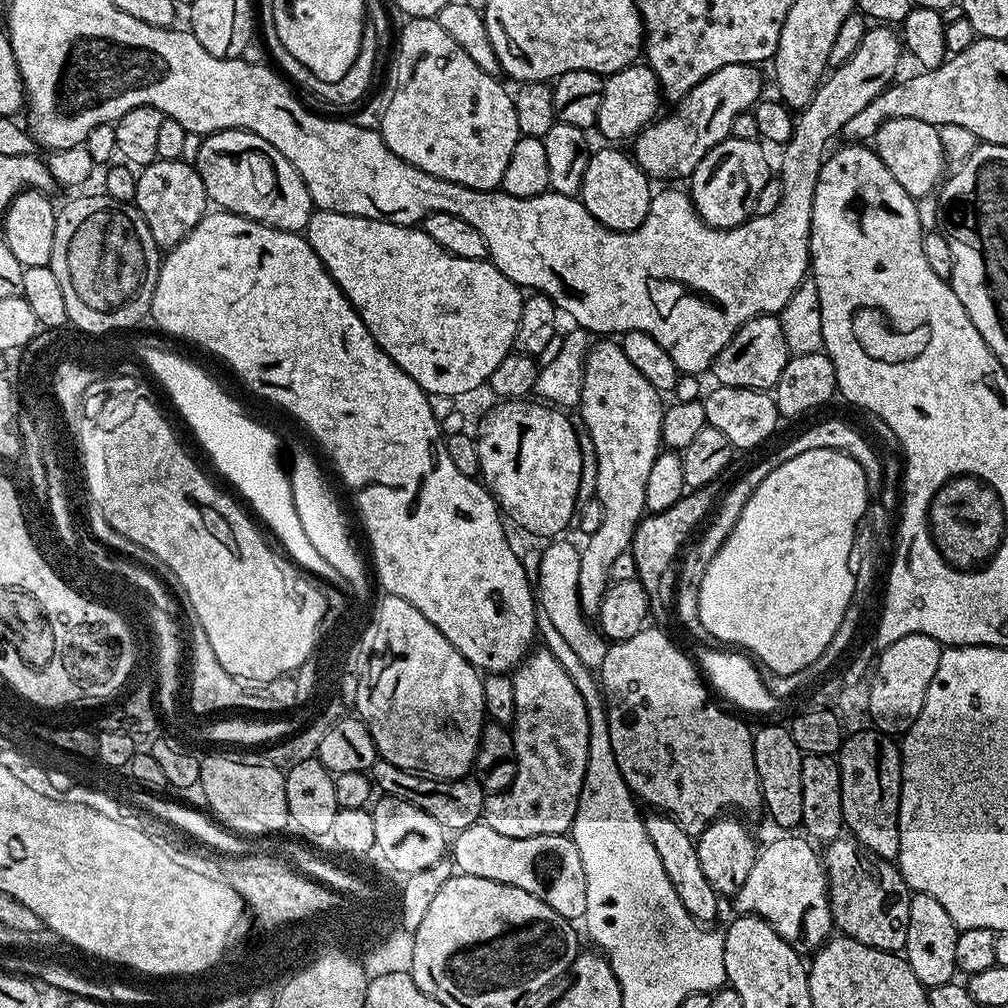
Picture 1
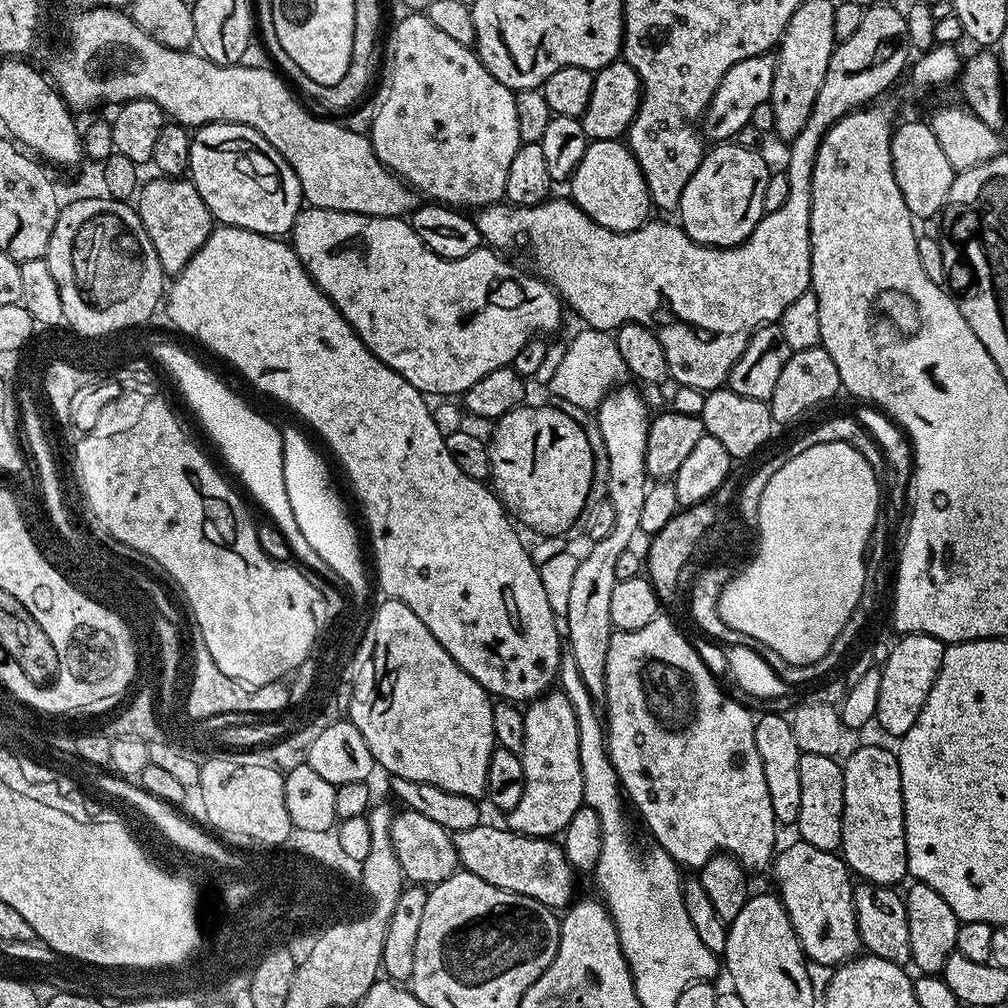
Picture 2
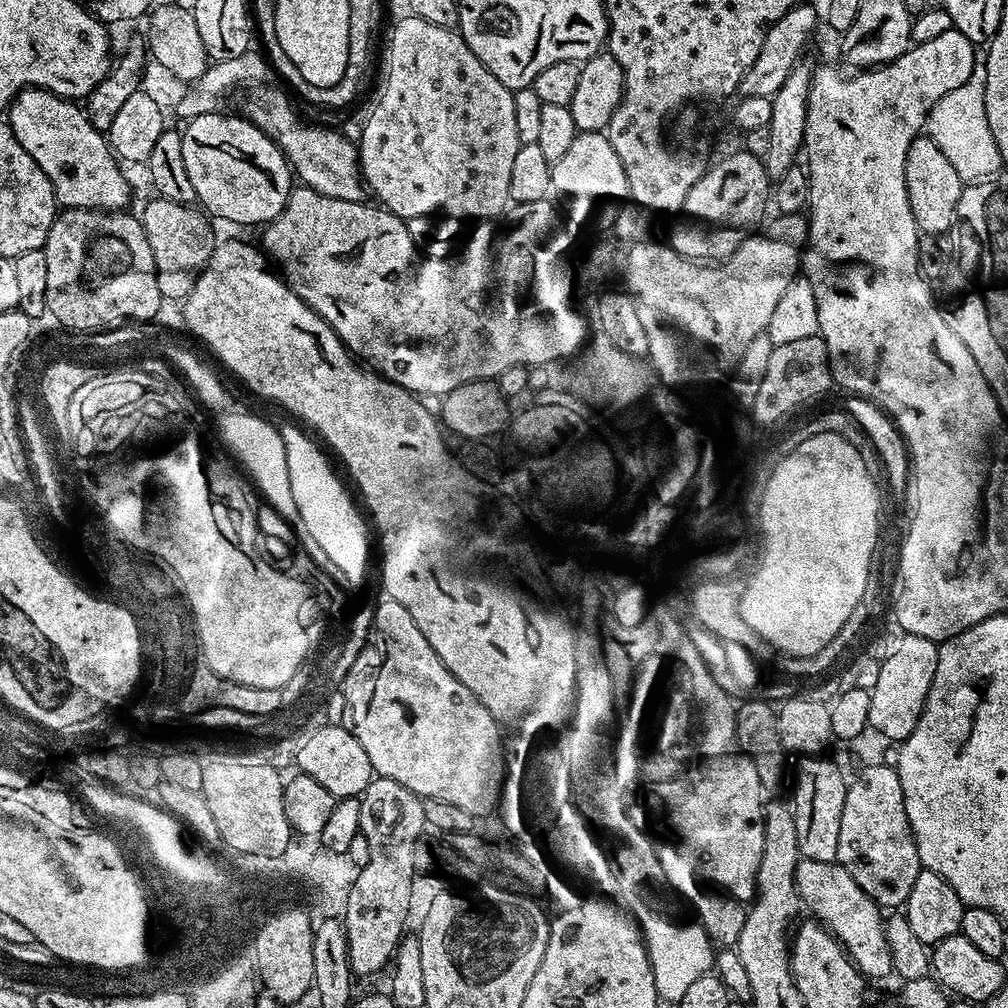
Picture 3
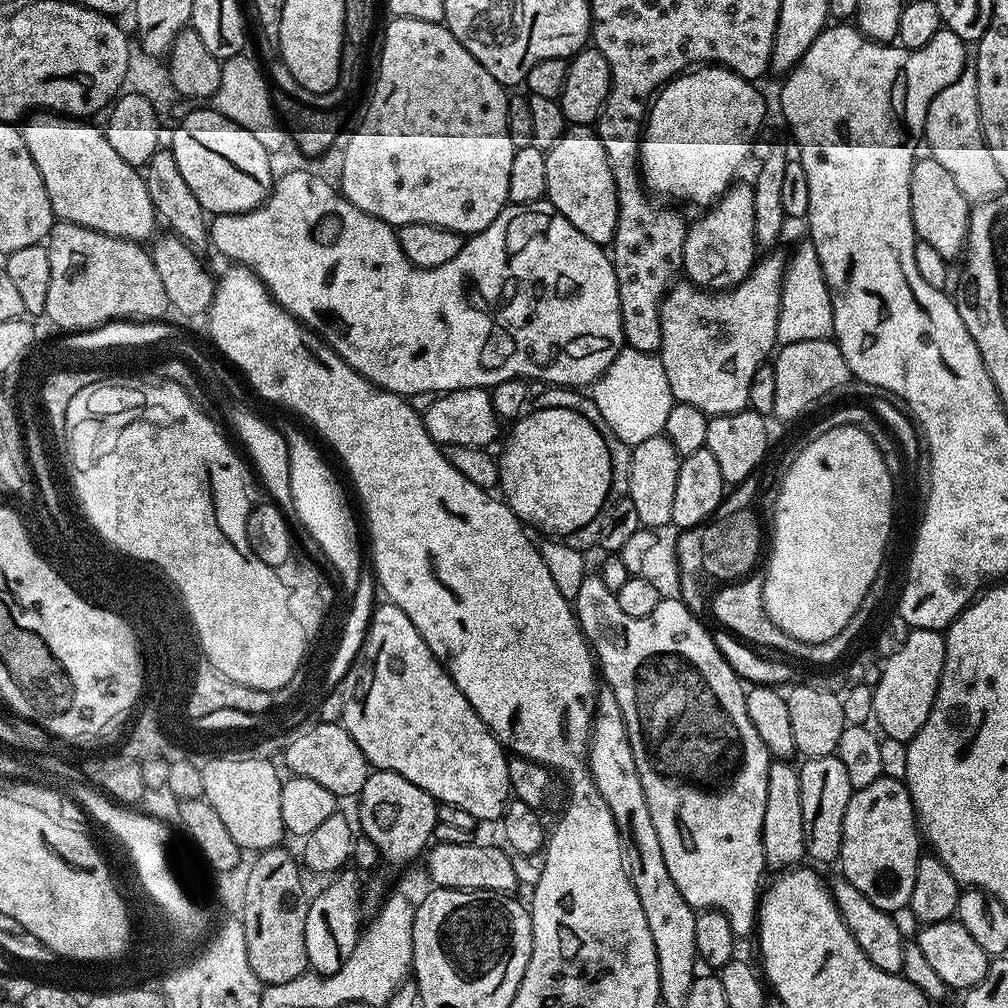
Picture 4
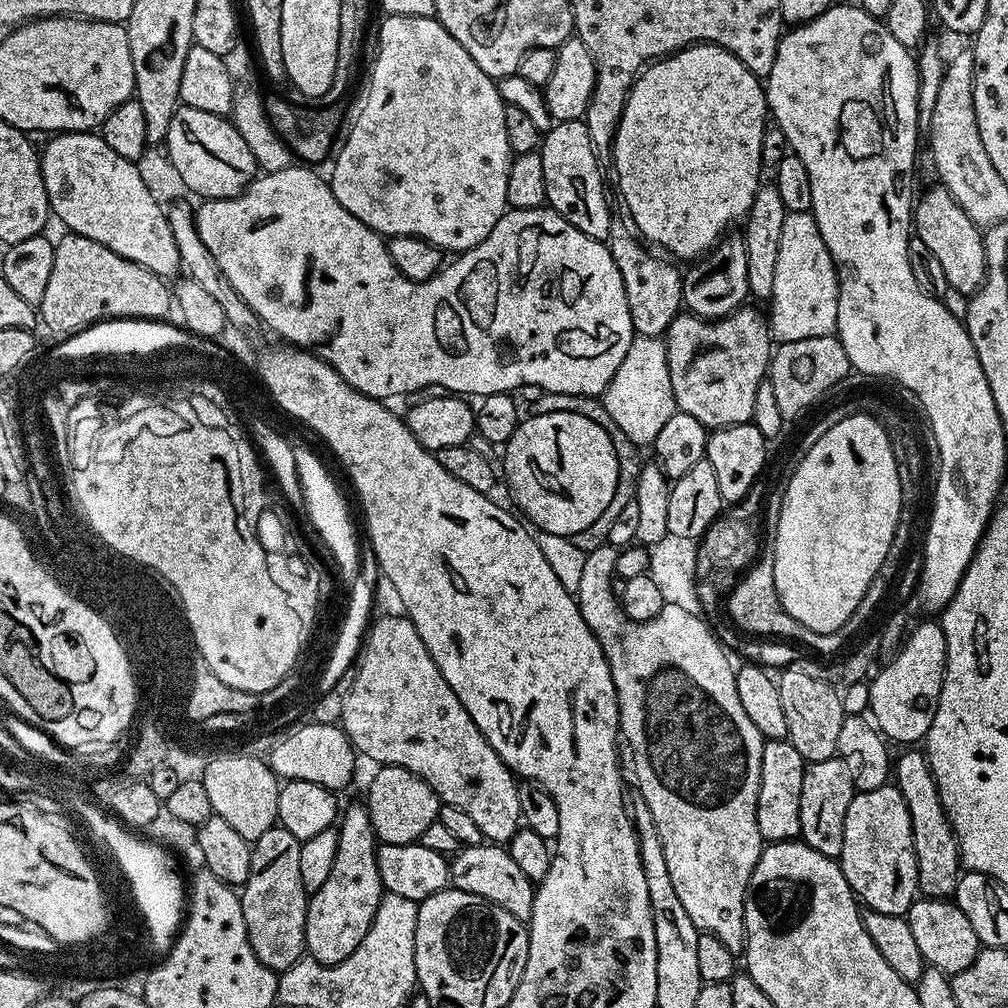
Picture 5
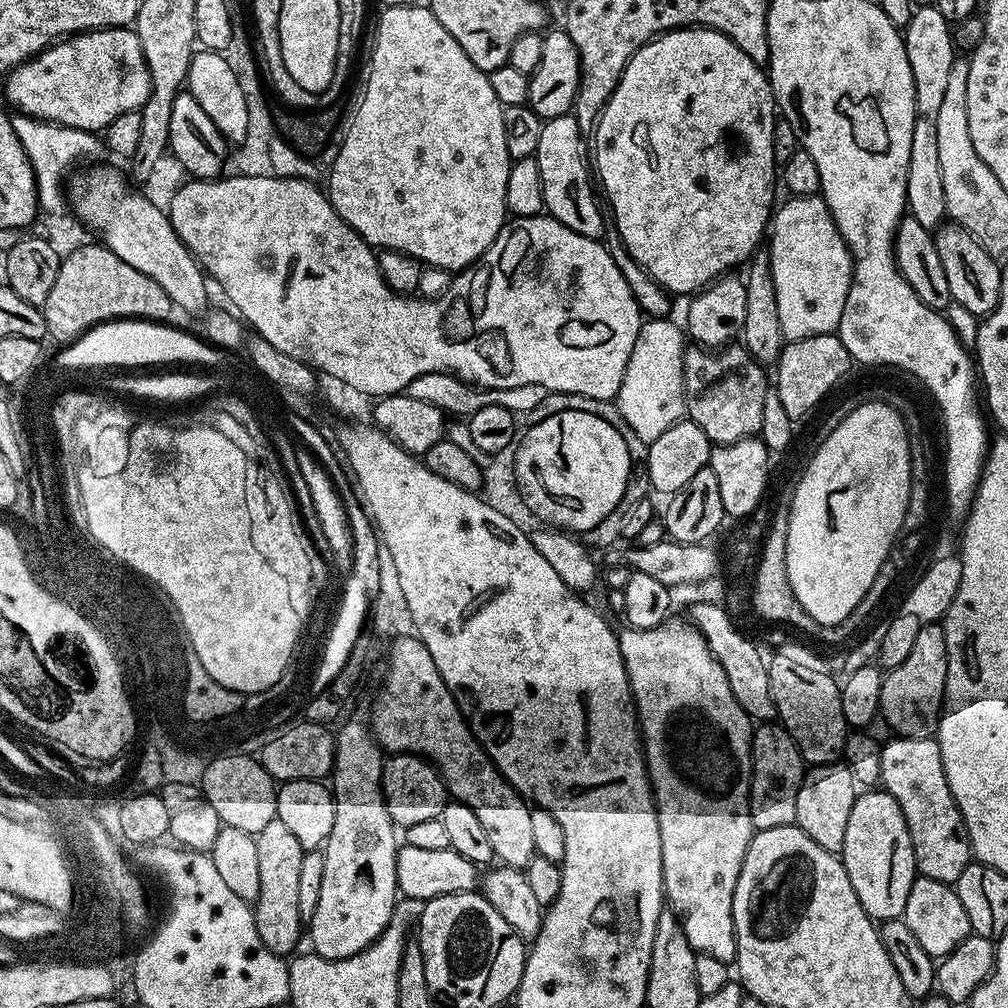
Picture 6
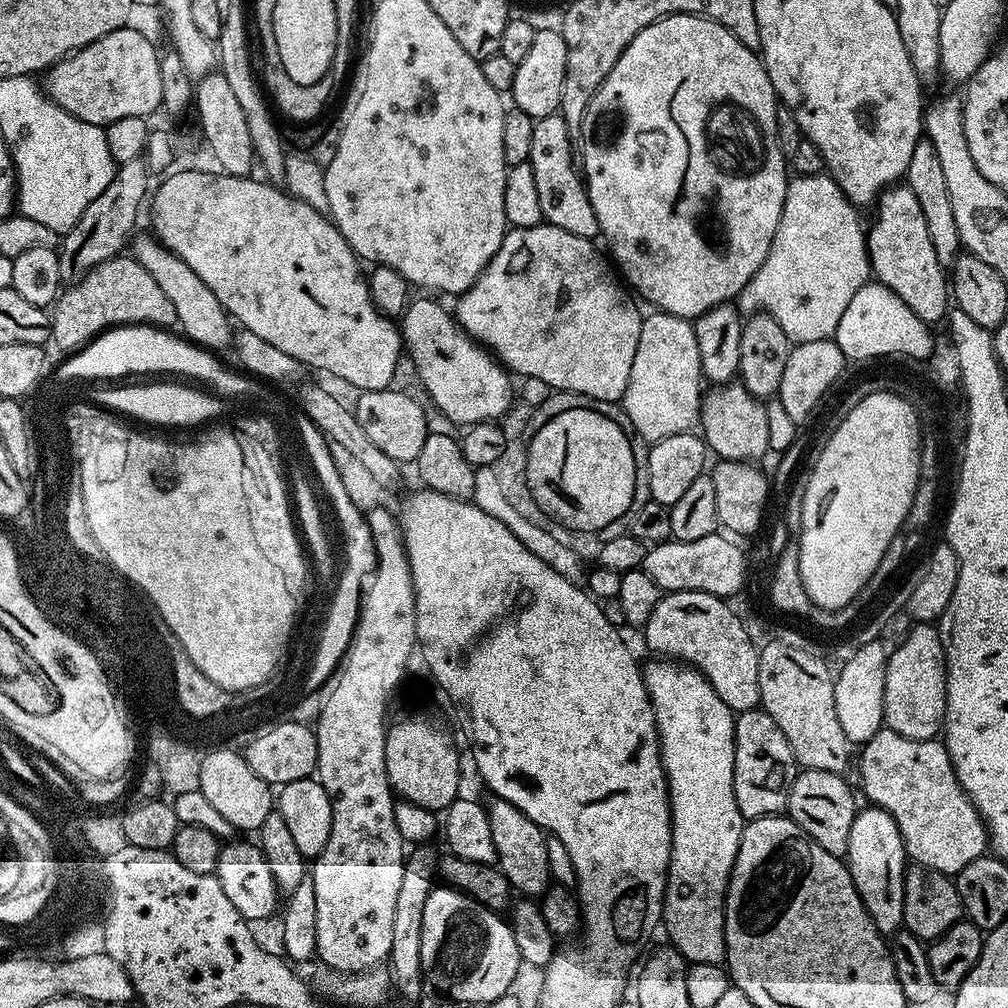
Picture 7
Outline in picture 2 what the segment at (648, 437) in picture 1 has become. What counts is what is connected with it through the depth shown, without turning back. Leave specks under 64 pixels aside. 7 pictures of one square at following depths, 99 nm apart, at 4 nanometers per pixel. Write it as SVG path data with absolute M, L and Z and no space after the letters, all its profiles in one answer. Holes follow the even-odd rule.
M624 387L613 388L594 412L598 439L606 444L609 458L608 498L614 508L614 526L604 538L591 545L592 549L584 557L579 557L574 578L570 578L566 614L562 617L567 651L578 665L586 690L590 690L594 698L603 697L606 690L606 653L614 631L610 618L610 598L617 582L614 566L618 566L618 557L633 547L632 539L640 532L642 502L646 502L650 487L646 466L650 413L643 398L634 389Z

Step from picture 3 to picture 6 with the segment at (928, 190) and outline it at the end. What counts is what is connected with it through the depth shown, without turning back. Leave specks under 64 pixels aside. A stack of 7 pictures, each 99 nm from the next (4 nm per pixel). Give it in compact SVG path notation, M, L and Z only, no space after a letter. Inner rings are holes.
M945 222L935 229L938 259L942 261L942 270L946 273L946 282L950 285L952 300L958 306L966 306L970 314L983 318L998 306L1000 297L1000 273L997 257L987 252L971 234L958 224Z

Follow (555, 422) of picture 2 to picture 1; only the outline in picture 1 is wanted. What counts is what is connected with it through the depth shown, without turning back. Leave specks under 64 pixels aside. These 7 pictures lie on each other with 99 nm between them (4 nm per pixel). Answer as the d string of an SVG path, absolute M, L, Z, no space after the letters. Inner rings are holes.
M521 398L518 400L509 400L507 402L497 403L496 407L485 417L480 423L478 431L475 433L474 439L478 446L478 460L480 462L480 476L483 483L486 485L492 497L496 499L497 505L505 517L509 521L513 520L520 528L525 528L528 532L533 532L536 536L548 536L547 538L556 538L561 535L560 532L568 523L573 523L574 517L578 511L578 499L576 495L580 492L580 479L584 476L584 469L586 463L583 460L583 455L579 452L579 442L581 437L576 434L576 428L567 420L565 413L555 406L549 406L544 402L535 402L528 398Z

